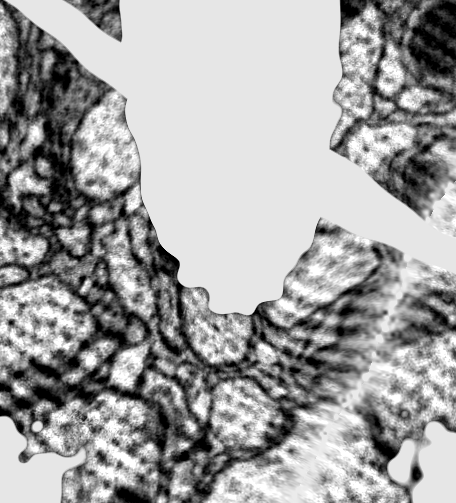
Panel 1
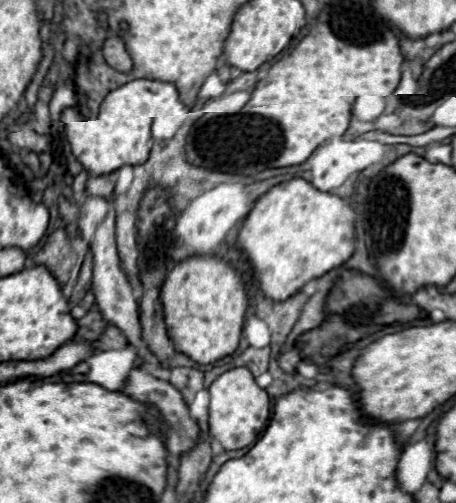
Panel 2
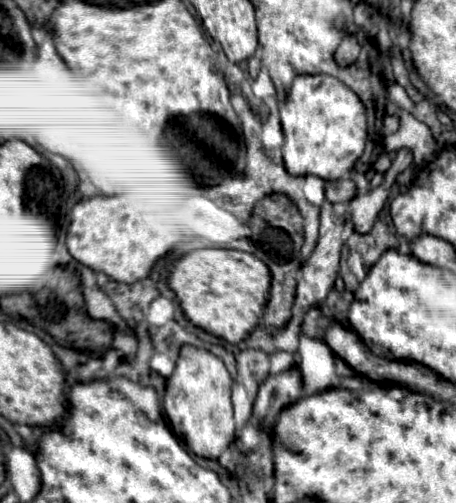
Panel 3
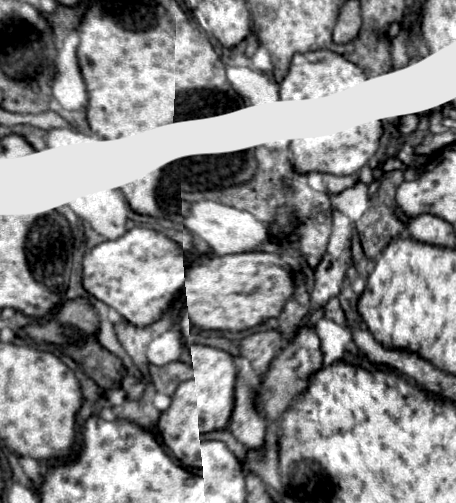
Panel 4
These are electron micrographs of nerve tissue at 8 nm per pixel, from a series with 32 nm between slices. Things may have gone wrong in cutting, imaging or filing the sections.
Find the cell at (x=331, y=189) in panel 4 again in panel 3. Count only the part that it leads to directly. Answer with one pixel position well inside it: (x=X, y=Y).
(x=344, y=191)

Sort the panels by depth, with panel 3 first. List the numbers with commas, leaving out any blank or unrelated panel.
3, 1, 2, 4

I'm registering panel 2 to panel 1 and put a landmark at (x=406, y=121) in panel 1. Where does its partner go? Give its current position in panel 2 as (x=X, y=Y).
(x=380, y=141)

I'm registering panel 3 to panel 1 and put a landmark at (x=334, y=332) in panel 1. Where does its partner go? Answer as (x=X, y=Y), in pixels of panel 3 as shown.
(x=90, y=304)

